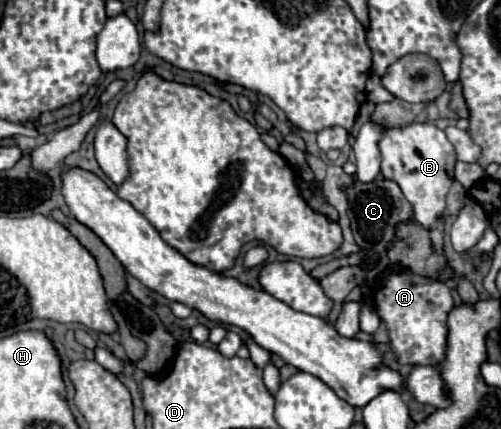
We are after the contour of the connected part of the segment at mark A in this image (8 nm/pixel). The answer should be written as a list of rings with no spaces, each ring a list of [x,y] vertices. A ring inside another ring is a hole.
[[[410,270],[390,274],[374,288],[374,310],[388,330],[388,344],[400,364],[434,366],[446,352],[446,314],[454,306],[450,288],[434,278],[418,276]]]

